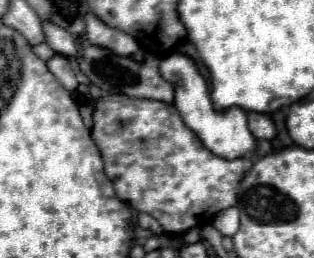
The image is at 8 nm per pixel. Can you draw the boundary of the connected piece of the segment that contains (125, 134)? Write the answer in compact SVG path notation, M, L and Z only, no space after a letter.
M126 95L102 97L94 109L92 139L102 153L104 171L112 181L116 195L130 203L136 211L152 215L166 233L182 235L192 227L208 225L216 213L236 205L238 187L246 175L244 159L228 161L212 155L212 151L208 151L200 139L184 125L180 113L170 103Z

